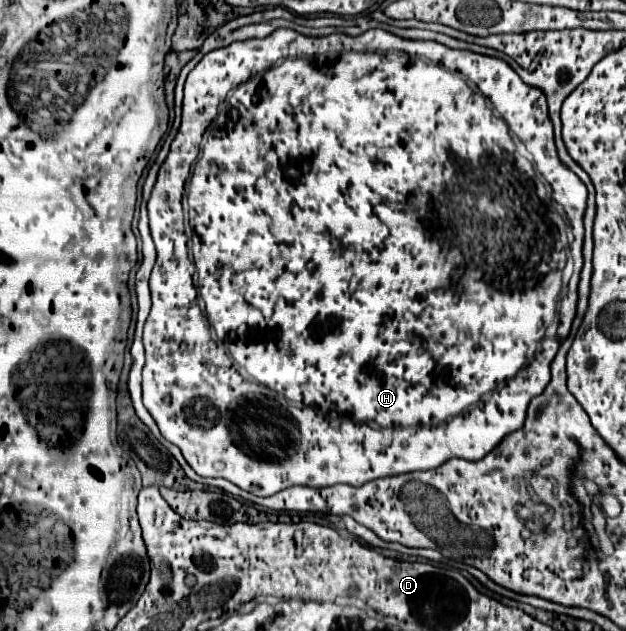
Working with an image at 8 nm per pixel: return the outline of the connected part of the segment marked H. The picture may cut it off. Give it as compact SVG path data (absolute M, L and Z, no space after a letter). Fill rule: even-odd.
M276 29L276 31L274 31L274 33L272 33L272 35L268 35L268 37L264 37L264 39L246 39L246 41L236 41L236 43L232 43L232 45L228 45L228 47L220 47L220 49L214 49L214 51L212 51L212 53L206 53L206 55L204 55L204 59L202 59L202 61L200 61L200 63L198 63L198 65L196 65L196 67L194 67L194 69L192 69L192 71L190 71L190 75L188 75L188 79L186 79L186 85L184 85L184 107L182 107L182 125L180 125L180 129L178 129L178 135L176 135L176 137L174 137L174 141L172 141L172 147L170 147L170 153L168 153L168 157L166 157L166 161L164 161L164 163L162 163L162 167L160 167L160 171L158 171L158 179L156 179L156 185L154 185L154 189L152 189L152 195L150 195L150 201L148 201L148 215L150 215L150 231L152 231L152 239L154 239L154 243L156 243L156 251L158 251L158 259L156 259L156 265L154 265L154 275L152 275L152 277L150 277L150 291L152 291L152 311L150 311L150 315L148 315L148 321L146 321L146 325L144 325L144 349L146 349L146 365L144 365L144 381L142 381L142 389L144 389L144 405L146 405L146 409L148 409L148 411L150 411L150 415L152 415L152 417L154 417L154 421L156 421L156 425L158 425L158 427L160 427L160 433L162 433L162 437L164 437L164 439L168 439L168 441L170 441L170 443L174 443L174 445L176 445L176 447L180 447L180 451L182 451L182 455L184 455L184 459L186 459L186 461L188 461L188 465L190 465L190 467L192 467L192 469L194 469L194 471L196 471L196 473L198 473L198 475L200 475L200 477L222 477L222 479L228 479L228 481L232 481L232 483L234 483L234 485L238 485L238 487L240 487L240 489L244 489L244 491L250 491L250 493L254 493L254 495L260 495L260 497L268 497L268 495L274 495L274 493L278 493L278 491L282 491L282 489L286 489L286 487L292 487L292 485L308 485L308 487L328 487L328 485L336 485L336 483L346 483L346 485L356 485L356 487L358 487L358 485L364 485L364 483L368 483L368 481L374 481L374 479L380 479L380 477L392 477L392 475L402 475L402 473L412 473L412 471L428 471L428 469L434 469L434 467L438 467L438 465L442 465L442 463L444 463L444 461L448 461L448 459L452 459L452 457L460 457L460 459L468 459L468 461L472 461L472 459L482 459L482 457L484 457L484 455L486 455L486 453L490 453L490 451L492 451L492 449L494 449L494 447L496 447L496 445L498 445L498 443L500 443L500 441L502 441L502 439L504 439L504 435L508 435L508 433L514 433L514 431L518 431L518 429L520 429L520 427L522 427L522 425L524 425L524 417L526 417L526 407L528 407L528 403L530 403L530 401L532 401L532 399L534 399L534 397L536 397L536 395L540 395L540 393L542 393L542 391L544 391L544 387L546 387L546 385L548 385L548 381L550 381L550 363L552 363L552 359L554 359L554 355L556 355L556 351L558 351L558 347L560 347L560 341L562 341L562 339L564 339L564 337L568 337L568 333L570 333L570 325L572 325L572 319L574 319L574 317L576 317L576 305L578 305L578 281L580 281L580 271L582 271L582 265L584 265L584 257L582 257L582 241L584 241L584 225L582 225L582 215L584 215L584 209L586 209L586 195L588 195L588 191L586 191L586 185L584 185L584 183L582 183L582 181L580 181L580 179L578 179L578 175L576 175L576 173L572 173L572 171L570 171L570 169L568 169L568 167L566 167L566 165L562 165L562 163L560 163L560 159L558 159L558 151L556 151L556 145L554 145L554 127L552 127L552 121L550 121L550 117L548 117L548 107L546 107L546 101L544 101L544 93L540 93L540 91L538 91L538 89L534 89L534 87L530 87L530 85L526 85L526 83L524 83L524 81L522 81L522 79L520 79L520 77L518 77L518 75L516 75L516 73L514 73L514 69L512 69L512 67L510 67L510 65L508 65L508 63L506 63L506 61L502 61L502 59L498 59L498 57L488 57L488 55L480 55L480 53L472 53L472 51L456 51L456 49L450 49L450 47L446 47L446 45L442 45L442 43L438 43L438 41L410 41L410 39L402 39L402 37L396 37L396 35L392 35L392 33L390 33L390 32L388 32L388 31L385 31L385 30L384 30L384 29L370 29L370 30L368 30L368 31L367 31L367 32L365 32L365 33L364 33L364 35L358 35L358 37L350 37L350 35L340 35L340 33L334 33L334 35L328 35L328 37L304 37L304 35L300 35L300 33L296 33L296 31L292 31L292 29ZM450 69L452 69L452 71L460 71L460 73L464 73L464 75L466 75L466 77L468 77L468 79L470 79L470 81L472 81L472 83L474 83L474 85L476 85L476 87L478 87L478 89L480 89L480 93L482 93L482 95L484 95L484 97L480 97L480 93L478 93L478 91L474 91L474 89L472 89L472 87L468 87L468 83L466 83L466 81L464 81L464 79L462 79L462 77L460 77L460 73L452 73L452 71L450 71ZM226 97L228 97L228 101L226 101L226 107L222 107L222 109L218 109L218 107L220 107L220 103L222 103L222 101L224 101L224 99L226 99ZM486 97L488 97L488 99L490 99L490 101L492 101L492 105L494 105L494 107L496 107L496 109L498 109L498 113L500 113L500 115L502 115L502 117L504 117L504 119L502 119L502 117L494 117L494 111L492 111L492 107L490 107L490 105L488 105L488 99L486 99ZM508 127L510 127L510 133L512 133L512 135L516 135L516 137L518 137L518 139L520 139L520 141L522 141L522 143L524 143L524 145L526 145L526 149L528 149L528 151L530 151L530 153L532 153L532 157L534 157L534 163L536 163L536 167L538 167L538 169L540 169L540 173L542 173L542 175L544 175L544 179L546 179L546 181L548 181L548 183L550 183L550 185L552 185L552 191L554 191L554 201L558 201L558 203L560 203L560 205L564 205L564 211L566 211L566 215L568 215L568 219L570 219L570 227L572 227L572 235L574 235L574 241L572 241L572 245L570 245L570 249L572 249L572 257L574 257L574 275L572 275L572 279L570 279L570 283L568 283L568 291L566 291L566 293L564 293L564 297L562 297L562 269L564 269L564 265L566 265L566 251L568 251L568 239L566 239L566 223L564 223L564 219L562 219L562 217L560 217L560 213L558 213L558 211L556 211L556 209L554 209L554 207L552 207L552 201L550 201L550 199L544 199L544 195L538 195L538 185L536 185L536 181L534 181L534 177L532 177L532 175L526 175L526 173L524 173L524 171L522 171L522 169L520 169L520 167L518 167L518 165L516 165L516 143L514 143L514 139L512 139L512 135L510 135L510 133L508 133ZM184 185L186 185L186 187L188 187L188 189L186 189L186 191L188 191L188 207L190 207L190 209L188 209L188 211L190 211L190 225L192 225L192 229L194 229L194 234L193 234L193 236L192 236L192 237L191 237L191 244L193 244L193 246L192 246L192 250L191 250L191 251L192 251L192 255L193 255L193 259L194 259L194 265L196 265L196 271L197 271L197 273L198 273L198 293L199 293L199 297L202 297L202 301L204 301L204 305L206 305L206 313L204 313L204 311L200 311L200 307L198 307L198 301L194 301L194 295L198 295L198 293L196 293L196 285L194 285L194 281L192 281L192 273L194 273L194 265L192 265L192 261L190 261L190 259L188 259L188 247L186 247L186 241L188 241L188 239L186 239L186 235L184 235L184 225L182 225L182 195L184 195ZM534 203L542 203L542 215L540 215L540 213L538 213L538 211L534 211L534 209L532 209L532 207L530 207L530 205L534 205ZM560 235L562 235L562 239L564 239L564 245L562 245L562 253L556 253L556 237L560 237ZM540 243L544 243L544 249L546 249L546 247L548 247L548 245L550 245L550 247L548 247L548 249L554 249L554 251L552 251L552 253L542 253L542 251L544 251L544 249L542 249L542 245L540 245ZM560 297L562 297L562 309L560 309L560 327L558 327L558 335L556 335L556 337L554 337L554 339L550 339L550 337L546 337L546 325L552 325L552 321L554 321L554 317L556 317L556 313L558 313L558 305L560 305Z

